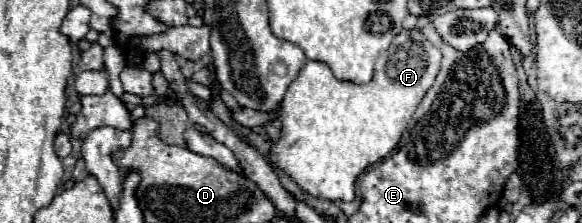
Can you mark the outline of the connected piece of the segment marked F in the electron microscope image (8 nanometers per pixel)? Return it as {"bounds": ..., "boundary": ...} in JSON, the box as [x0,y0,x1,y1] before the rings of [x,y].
{"bounds":[272,30,442,200],"boundary":[[[402,30],[392,40],[390,48],[382,52],[376,60],[374,78],[368,84],[354,84],[348,80],[338,80],[328,64],[318,60],[308,60],[300,70],[296,80],[288,86],[288,92],[282,102],[282,138],[272,144],[272,162],[280,166],[302,190],[312,196],[326,200],[354,200],[354,182],[356,178],[374,162],[390,154],[400,142],[402,132],[408,126],[408,120],[416,112],[420,100],[434,84],[434,78],[440,70],[442,52],[430,44],[420,30]]]}

